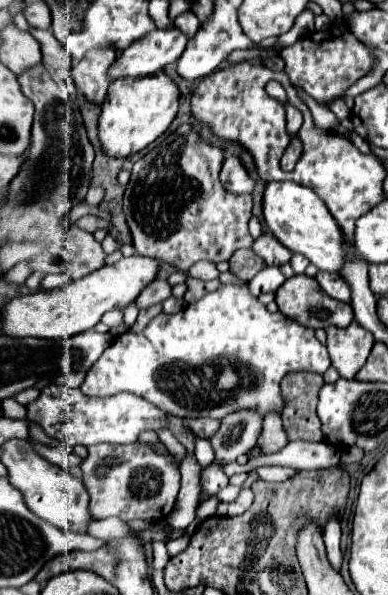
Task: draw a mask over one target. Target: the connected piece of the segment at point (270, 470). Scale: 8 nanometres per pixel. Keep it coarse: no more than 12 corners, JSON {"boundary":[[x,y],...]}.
{"boundary":[[261,466],[257,474],[261,480],[285,482],[297,470],[283,470],[283,466]]}

